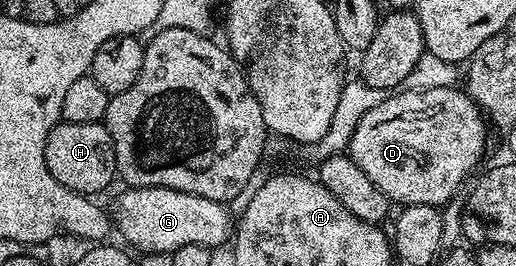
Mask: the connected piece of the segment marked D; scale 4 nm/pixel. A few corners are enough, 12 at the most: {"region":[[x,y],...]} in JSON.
{"region":[[459,86],[389,94],[350,154],[393,204],[440,207],[490,127]]}

